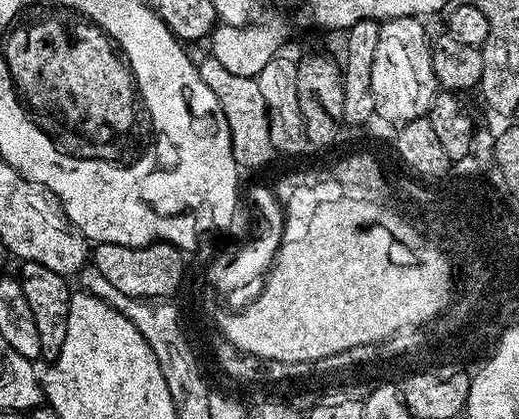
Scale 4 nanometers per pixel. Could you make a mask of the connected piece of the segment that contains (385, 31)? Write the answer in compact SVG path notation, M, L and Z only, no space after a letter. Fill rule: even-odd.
M418 17L389 18L380 25L380 43L373 56L373 100L380 119L386 114L415 114L424 117L434 104L437 83L431 59L432 39Z

